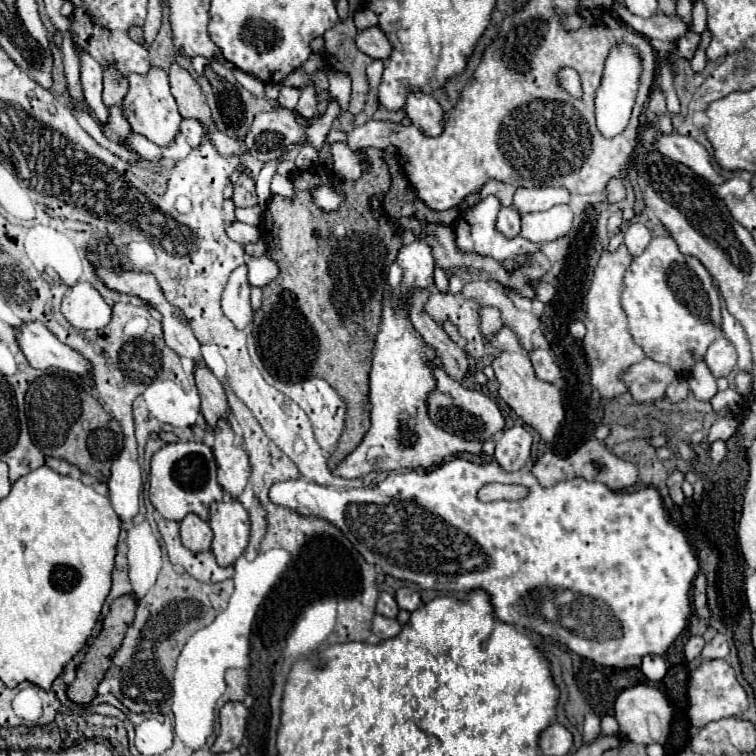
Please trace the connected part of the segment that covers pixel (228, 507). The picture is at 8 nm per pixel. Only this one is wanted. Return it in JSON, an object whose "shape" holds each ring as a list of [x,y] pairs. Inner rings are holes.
{"shape":[[[224,499],[210,505],[208,525],[214,533],[212,553],[216,555],[218,565],[234,565],[242,555],[250,537],[250,519],[248,511],[240,505],[238,499]]]}

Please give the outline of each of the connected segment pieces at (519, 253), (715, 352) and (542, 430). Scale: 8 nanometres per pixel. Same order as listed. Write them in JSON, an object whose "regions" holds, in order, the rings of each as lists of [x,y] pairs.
{"regions":[[[[490,195],[484,201],[480,201],[478,205],[474,205],[472,209],[458,215],[458,219],[454,223],[456,245],[460,247],[460,251],[474,251],[474,253],[480,253],[480,255],[490,255],[496,261],[502,261],[504,267],[512,271],[512,269],[516,269],[516,267],[520,267],[524,263],[526,255],[540,249],[540,245],[534,245],[534,243],[522,239],[520,235],[516,239],[506,239],[502,233],[498,233],[496,227],[494,227],[498,211],[500,211],[500,203],[498,203],[498,199],[494,195]]],[[[720,337],[708,347],[708,351],[704,355],[704,361],[706,361],[706,365],[710,367],[710,373],[716,379],[728,377],[730,371],[734,369],[734,365],[736,365],[736,351],[734,351],[730,341]]],[[[480,307],[478,309],[478,317],[480,317],[480,333],[484,335],[484,339],[490,343],[490,347],[494,349],[494,361],[492,361],[492,369],[498,381],[498,393],[500,397],[508,403],[508,407],[530,427],[534,427],[542,439],[552,441],[562,419],[564,419],[564,407],[562,407],[562,395],[560,391],[546,381],[540,381],[534,375],[532,363],[526,355],[526,351],[520,347],[518,337],[514,335],[514,331],[510,327],[504,325],[500,311],[496,307]]]]}

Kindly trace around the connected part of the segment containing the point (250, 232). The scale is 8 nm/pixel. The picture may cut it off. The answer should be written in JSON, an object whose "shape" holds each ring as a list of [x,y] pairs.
{"shape":[[[240,221],[226,223],[226,227],[224,227],[224,229],[226,229],[226,235],[228,235],[232,241],[240,243],[240,245],[250,243],[250,241],[256,241],[256,239],[260,237],[260,231],[258,231],[256,227],[246,225],[246,223],[240,223]]]}

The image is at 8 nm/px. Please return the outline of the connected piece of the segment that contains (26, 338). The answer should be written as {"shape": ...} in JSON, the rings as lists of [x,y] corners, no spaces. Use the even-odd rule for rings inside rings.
{"shape":[[[42,321],[22,323],[14,331],[16,331],[16,343],[20,345],[26,361],[34,369],[58,367],[76,375],[90,375],[90,363],[74,349],[60,343],[42,325]]]}

